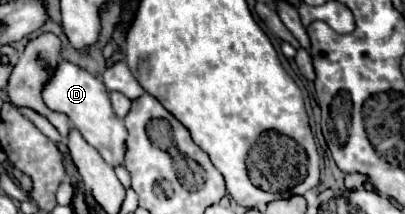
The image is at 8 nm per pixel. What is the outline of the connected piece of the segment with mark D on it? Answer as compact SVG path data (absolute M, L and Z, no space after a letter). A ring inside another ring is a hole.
M62 60L54 72L54 78L44 86L42 98L50 110L64 112L74 124L74 128L80 130L84 140L90 146L94 146L110 166L124 164L124 148L126 148L128 132L124 128L124 122L118 120L118 116L114 114L108 98L108 90L98 76L78 68L76 64Z

